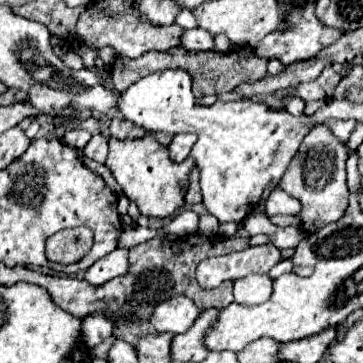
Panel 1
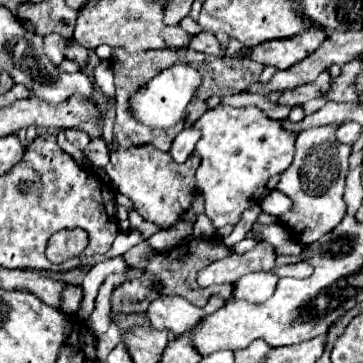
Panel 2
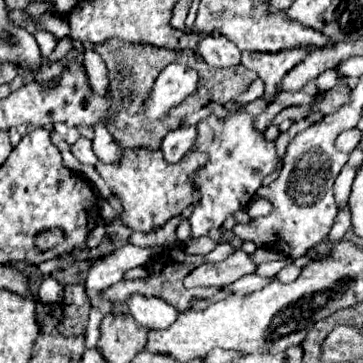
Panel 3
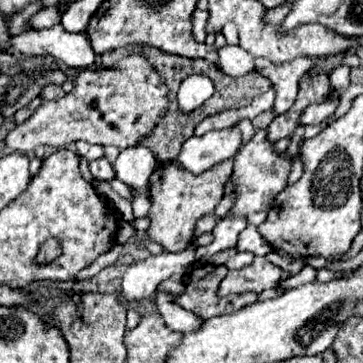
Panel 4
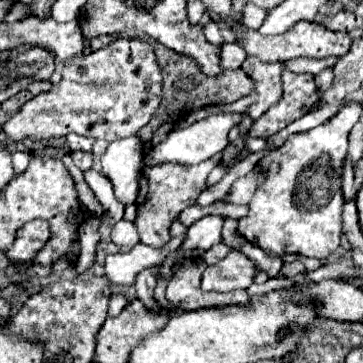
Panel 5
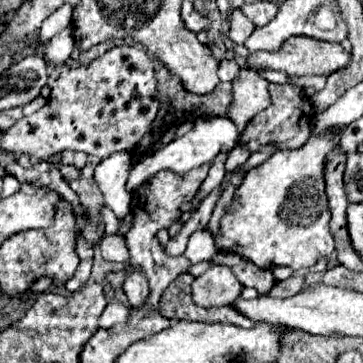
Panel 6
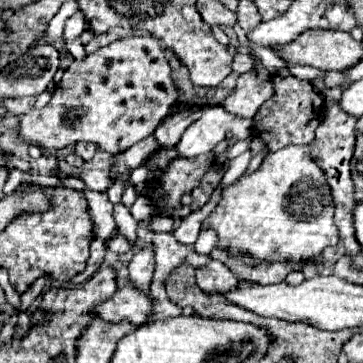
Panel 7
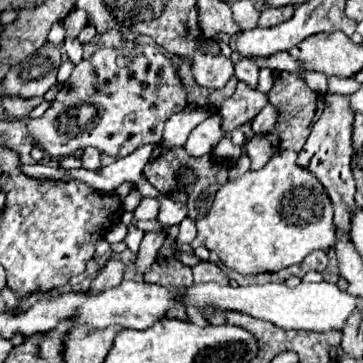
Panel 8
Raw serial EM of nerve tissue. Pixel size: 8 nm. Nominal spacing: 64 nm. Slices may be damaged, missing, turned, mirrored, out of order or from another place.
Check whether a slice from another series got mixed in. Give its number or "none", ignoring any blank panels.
none

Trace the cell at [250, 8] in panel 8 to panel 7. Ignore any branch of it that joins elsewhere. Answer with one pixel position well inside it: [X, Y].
[249, 18]

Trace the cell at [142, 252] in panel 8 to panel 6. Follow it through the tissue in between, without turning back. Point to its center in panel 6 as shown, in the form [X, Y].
[137, 289]

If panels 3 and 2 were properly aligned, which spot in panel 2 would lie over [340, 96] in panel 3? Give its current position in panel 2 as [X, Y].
[346, 88]

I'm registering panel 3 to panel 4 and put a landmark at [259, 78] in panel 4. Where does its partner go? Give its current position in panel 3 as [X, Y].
[242, 75]

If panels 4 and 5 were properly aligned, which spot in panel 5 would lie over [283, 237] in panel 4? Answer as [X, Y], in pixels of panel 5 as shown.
[267, 231]

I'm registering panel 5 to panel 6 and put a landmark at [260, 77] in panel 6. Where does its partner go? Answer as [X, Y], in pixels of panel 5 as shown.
[270, 67]

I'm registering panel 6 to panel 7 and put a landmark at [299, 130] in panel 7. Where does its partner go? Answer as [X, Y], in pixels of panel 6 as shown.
[290, 140]

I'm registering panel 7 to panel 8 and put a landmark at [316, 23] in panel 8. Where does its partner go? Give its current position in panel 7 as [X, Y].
[315, 19]

